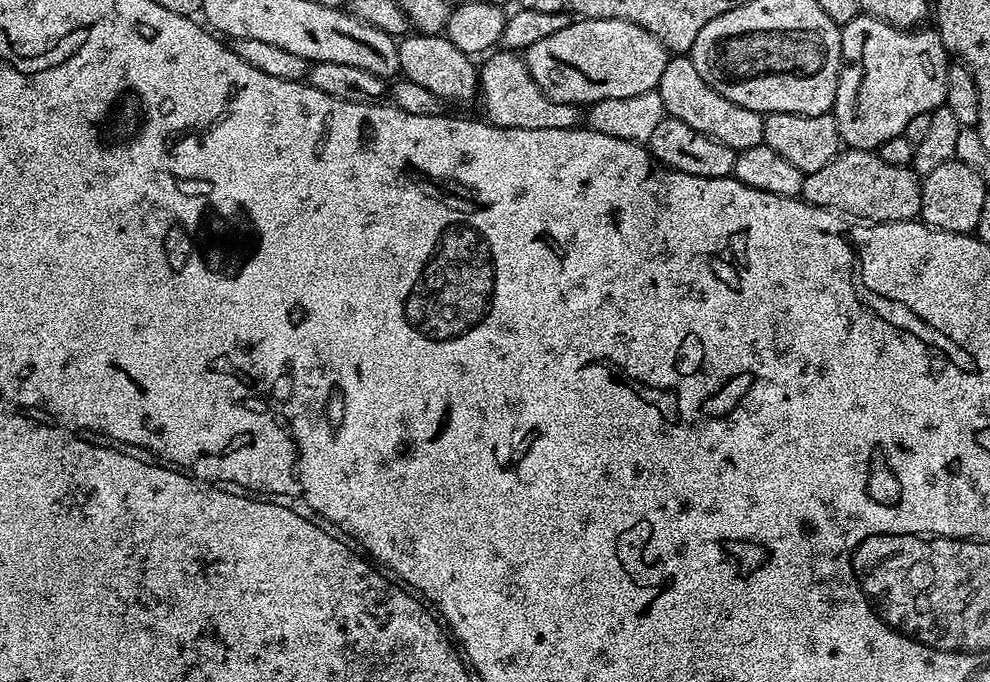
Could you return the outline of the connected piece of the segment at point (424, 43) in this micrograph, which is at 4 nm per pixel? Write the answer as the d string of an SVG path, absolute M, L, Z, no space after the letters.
M408 34L399 41L400 72L403 79L424 86L443 102L453 100L456 104L474 101L478 96L478 68L472 65L469 53L463 52L444 34Z

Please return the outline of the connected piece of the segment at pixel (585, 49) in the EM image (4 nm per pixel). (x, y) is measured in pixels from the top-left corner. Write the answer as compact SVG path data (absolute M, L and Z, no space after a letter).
M580 18L575 23L580 30L574 30L574 22L569 22L564 27L568 31L566 38L564 36L560 38L560 35L556 34L556 46L562 48L562 54L560 50L556 54L550 54L550 62L566 64L570 68L568 84L578 84L580 94L572 94L576 92L572 90L576 86L568 86L570 94L564 94L564 103L591 106L597 100L634 98L634 94L646 94L659 89L662 70L666 70L666 62L670 59L670 53L668 49L660 45L658 38L654 38L637 24L631 24L625 20Z

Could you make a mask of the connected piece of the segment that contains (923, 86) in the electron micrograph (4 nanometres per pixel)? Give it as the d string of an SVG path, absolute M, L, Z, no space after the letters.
M861 14L840 28L840 55L844 65L838 72L834 115L841 141L849 148L879 149L882 142L902 136L906 126L910 126L910 121L918 114L931 113L946 104L950 53L939 33L931 27L924 26L919 30L895 28L876 16Z

